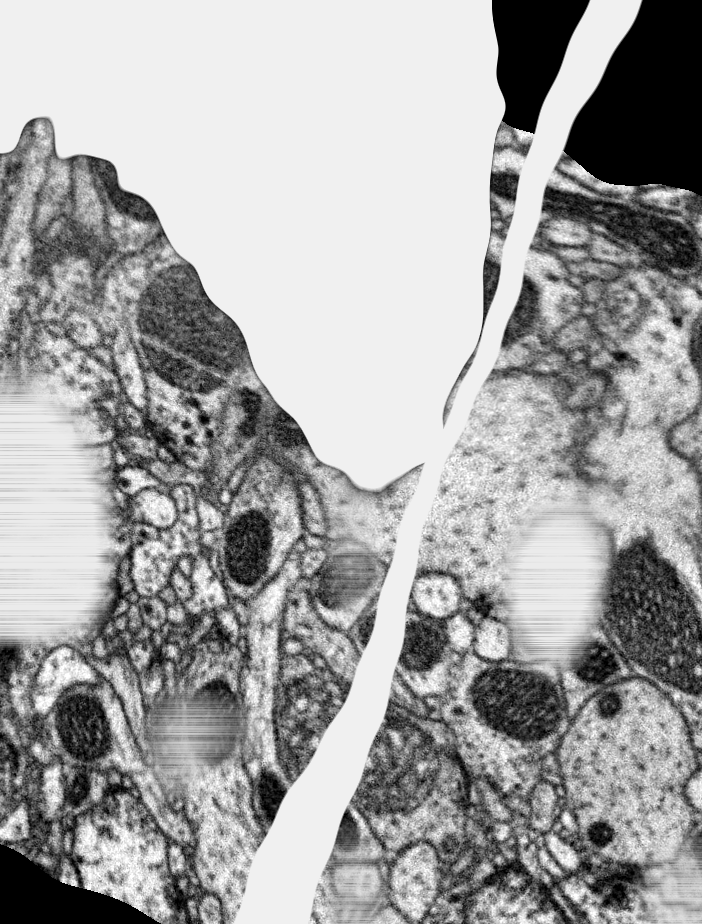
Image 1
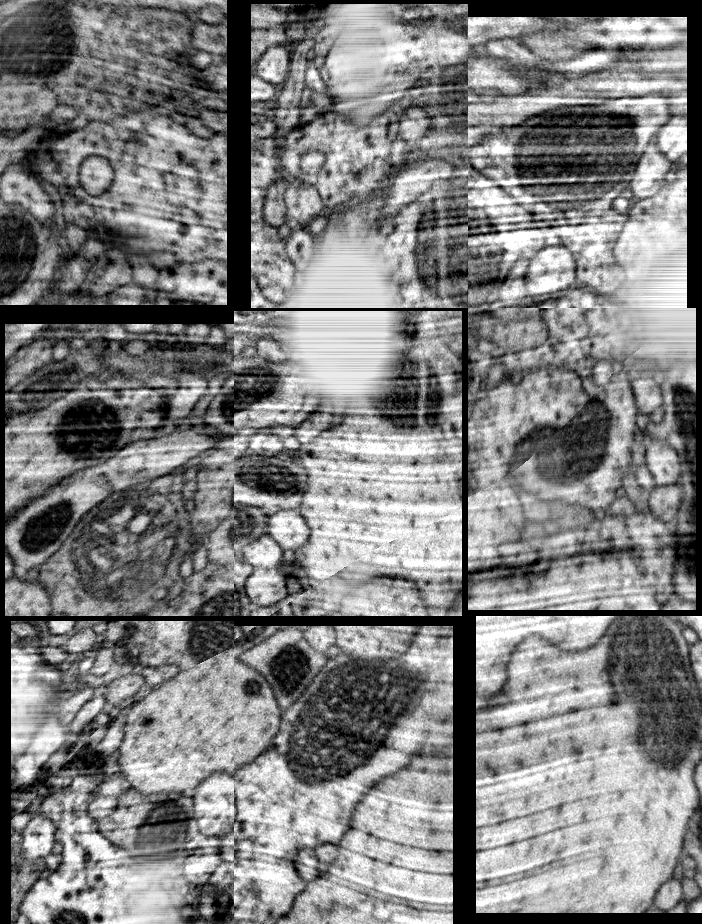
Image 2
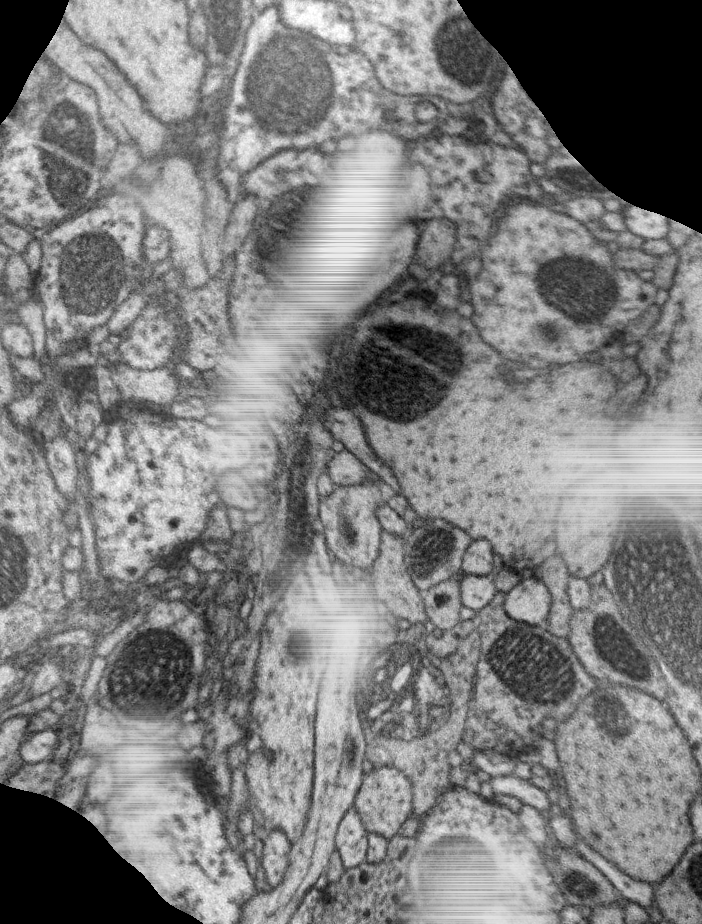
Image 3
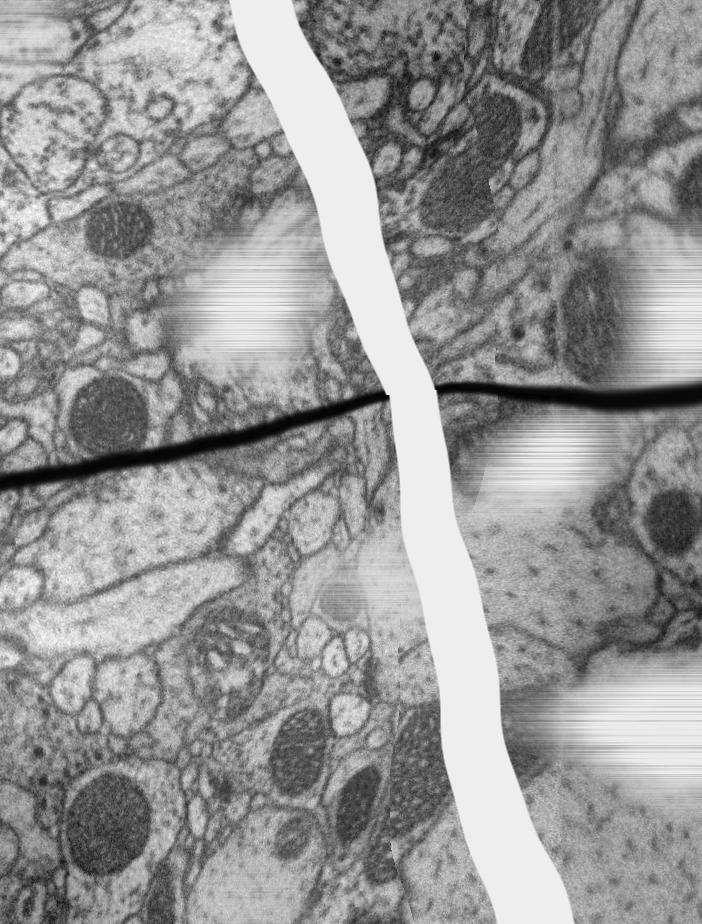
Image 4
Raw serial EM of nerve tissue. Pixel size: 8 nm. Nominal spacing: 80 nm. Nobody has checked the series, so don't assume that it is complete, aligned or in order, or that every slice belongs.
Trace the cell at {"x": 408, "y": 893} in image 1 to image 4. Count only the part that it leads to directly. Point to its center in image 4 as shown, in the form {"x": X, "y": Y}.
{"x": 127, "y": 694}

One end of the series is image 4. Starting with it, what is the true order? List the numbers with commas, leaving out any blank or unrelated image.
4, 3, 2, 1

